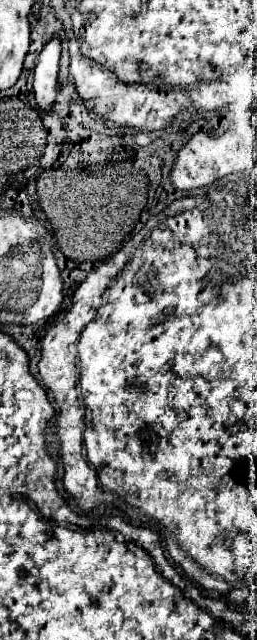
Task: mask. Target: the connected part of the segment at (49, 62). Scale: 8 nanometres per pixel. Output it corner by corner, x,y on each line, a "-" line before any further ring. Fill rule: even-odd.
53,38
47,42
43,52
39,54
39,60
35,66
33,90
35,90
35,100
41,112
49,112
55,104
59,56
61,56
61,42
59,38

